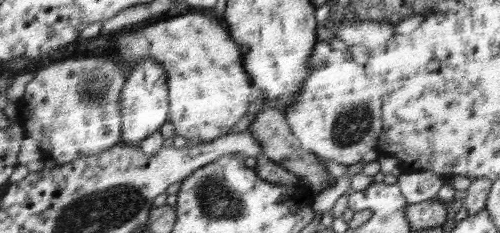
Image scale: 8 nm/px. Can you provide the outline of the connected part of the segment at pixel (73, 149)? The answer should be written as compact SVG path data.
M115 55L85 56L52 62L36 72L18 103L24 114L22 122L26 136L38 142L46 158L57 165L75 161L80 157L93 156L118 145L123 140L123 87L130 71Z

